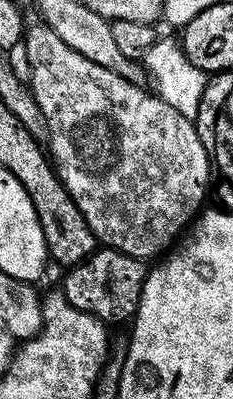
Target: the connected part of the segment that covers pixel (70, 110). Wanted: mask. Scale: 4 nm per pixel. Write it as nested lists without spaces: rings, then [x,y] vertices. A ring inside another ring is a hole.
[[[36,21],[32,27],[30,24],[26,28],[25,42],[29,53],[29,69],[31,70],[29,86],[37,105],[41,105],[41,113],[47,122],[45,139],[46,142],[51,142],[49,158],[55,168],[56,175],[73,197],[77,209],[81,209],[81,213],[96,240],[104,247],[112,247],[129,257],[137,257],[144,261],[151,261],[162,256],[188,230],[192,220],[200,214],[201,208],[204,206],[204,204],[202,205],[203,198],[206,197],[207,191],[209,195],[209,184],[213,179],[211,156],[208,155],[205,145],[201,145],[201,137],[197,133],[194,122],[181,117],[181,113],[177,113],[177,109],[173,109],[173,105],[169,105],[150,90],[147,90],[148,92],[142,91],[144,88],[140,84],[125,81],[125,77],[89,61],[89,57],[81,57],[81,53],[69,49],[69,45],[65,45],[65,41],[61,41],[61,37],[57,37],[57,33],[53,33],[53,29],[49,29],[42,21]]]

